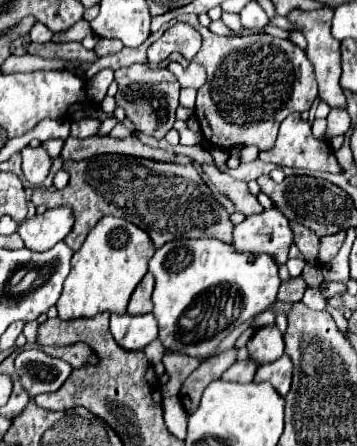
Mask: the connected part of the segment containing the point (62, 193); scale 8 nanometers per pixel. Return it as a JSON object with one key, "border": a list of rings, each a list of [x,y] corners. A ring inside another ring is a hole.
{"border":[[[102,154],[80,162],[64,162],[64,168],[70,172],[70,182],[64,190],[50,192],[38,188],[30,200],[34,206],[44,204],[46,208],[56,208],[66,204],[72,208],[74,226],[64,238],[72,250],[78,250],[96,222],[108,214],[142,228],[152,238],[156,248],[178,238],[232,240],[232,222],[228,220],[228,212],[214,200],[212,214],[212,192],[192,164],[170,164],[124,154]]]}

